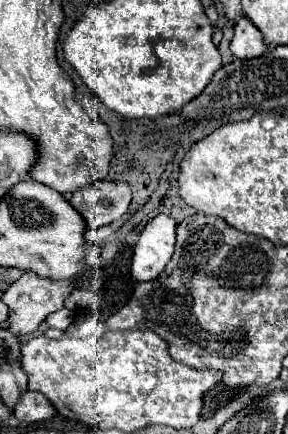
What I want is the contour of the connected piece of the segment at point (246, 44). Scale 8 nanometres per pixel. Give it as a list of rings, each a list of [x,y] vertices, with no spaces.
[[[240,17],[240,21],[236,21],[230,49],[238,59],[256,59],[264,51],[268,51],[268,47],[262,41],[262,33],[246,17]]]

